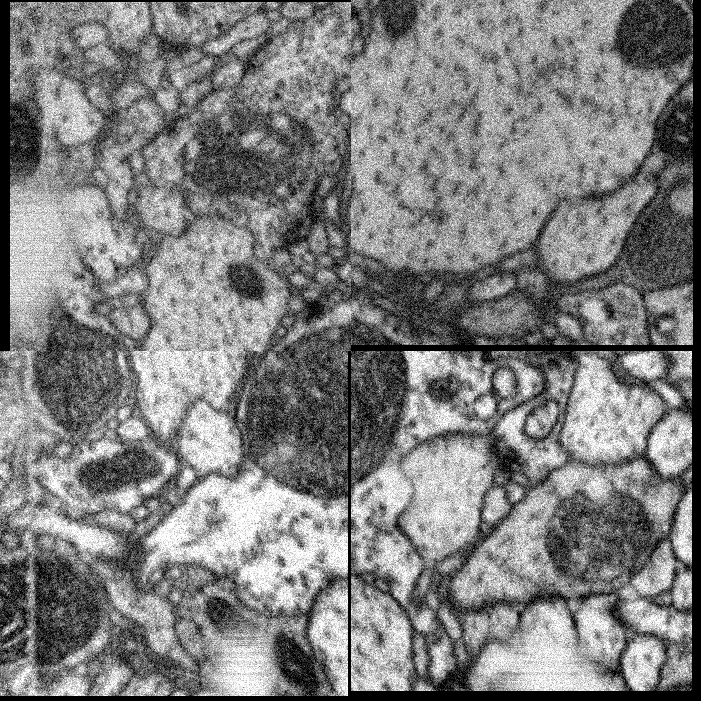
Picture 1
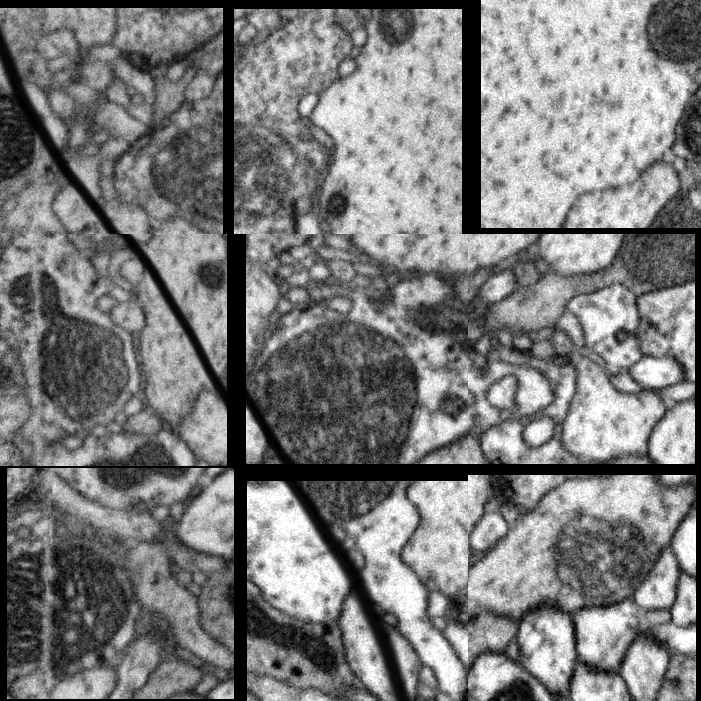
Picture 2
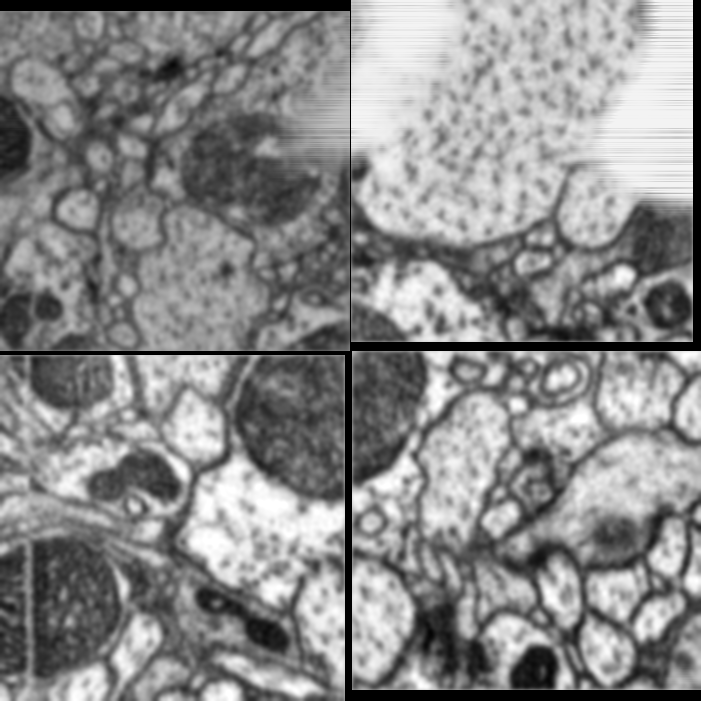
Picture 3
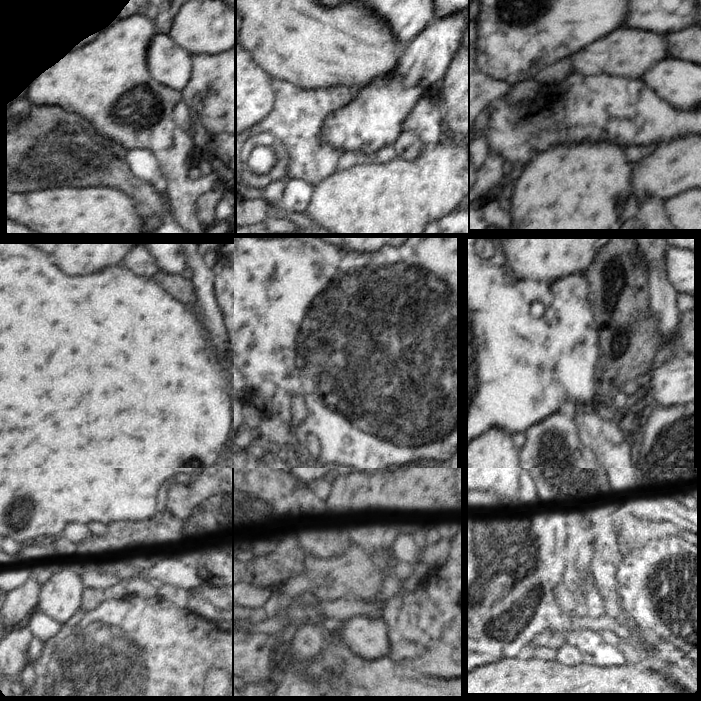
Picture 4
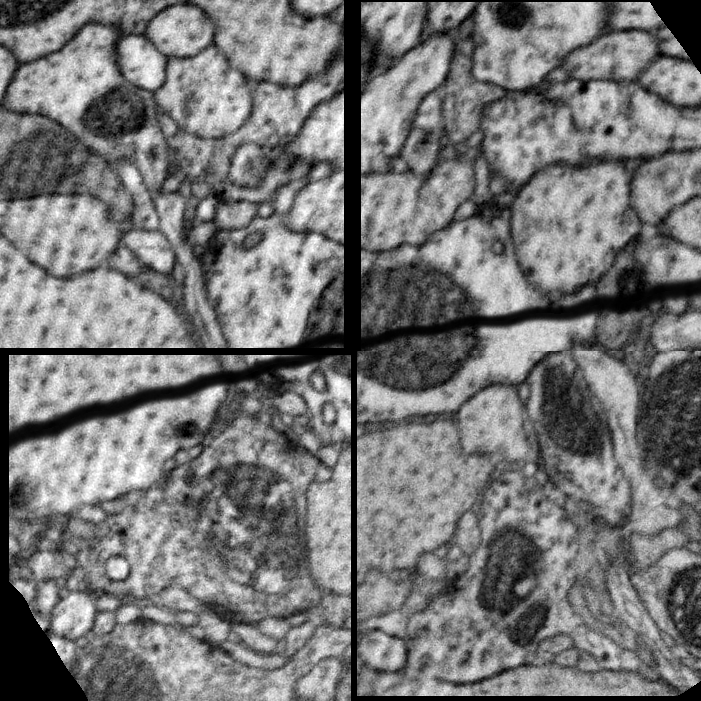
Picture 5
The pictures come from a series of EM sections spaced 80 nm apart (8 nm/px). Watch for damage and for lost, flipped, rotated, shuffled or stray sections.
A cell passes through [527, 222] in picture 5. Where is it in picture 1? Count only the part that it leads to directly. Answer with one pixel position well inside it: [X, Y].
[363, 639]

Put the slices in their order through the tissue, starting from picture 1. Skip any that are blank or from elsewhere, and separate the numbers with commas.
1, 2, 3, 4, 5

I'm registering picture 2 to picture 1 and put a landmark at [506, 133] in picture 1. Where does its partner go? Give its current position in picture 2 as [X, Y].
[523, 136]

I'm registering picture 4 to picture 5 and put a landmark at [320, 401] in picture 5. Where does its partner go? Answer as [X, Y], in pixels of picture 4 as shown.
[306, 435]

